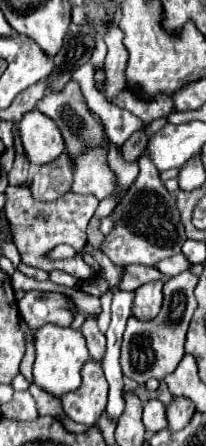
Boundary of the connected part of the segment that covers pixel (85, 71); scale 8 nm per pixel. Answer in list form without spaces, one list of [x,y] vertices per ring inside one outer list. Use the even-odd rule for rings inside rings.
[[[82,64],[80,68],[76,68],[72,72],[72,78],[80,84],[86,104],[102,118],[110,142],[114,142],[120,148],[136,130],[142,130],[144,124],[138,122],[138,118],[134,114],[120,110],[120,108],[112,106],[110,102],[106,102],[106,98],[94,88],[94,82],[90,80],[92,74],[94,74],[94,66]]]

